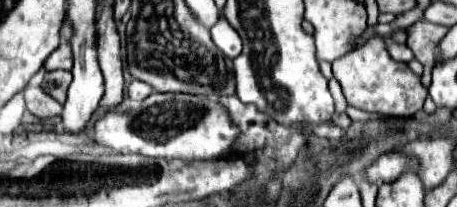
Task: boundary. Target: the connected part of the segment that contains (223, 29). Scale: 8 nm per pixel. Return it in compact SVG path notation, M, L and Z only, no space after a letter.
M220 18L218 24L214 24L214 28L210 28L212 34L212 42L218 46L218 50L222 50L228 58L236 58L242 50L242 40L238 36L238 32L224 20Z

